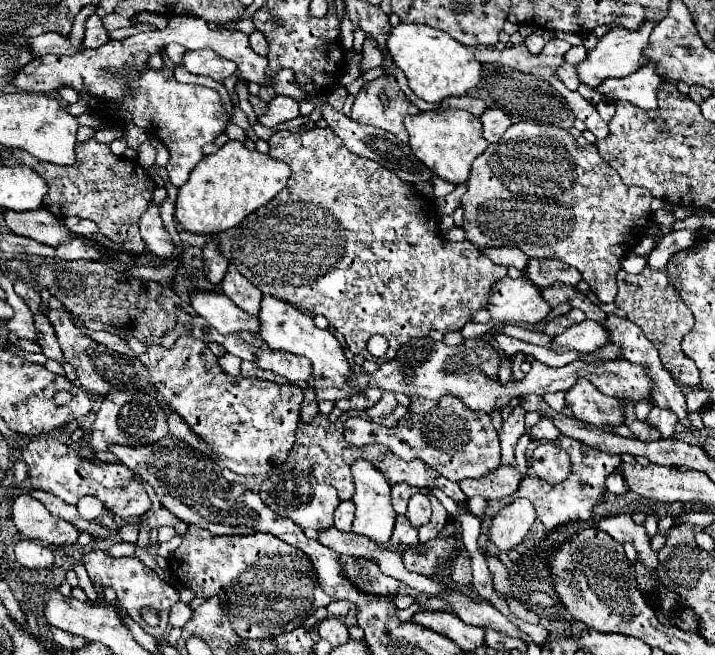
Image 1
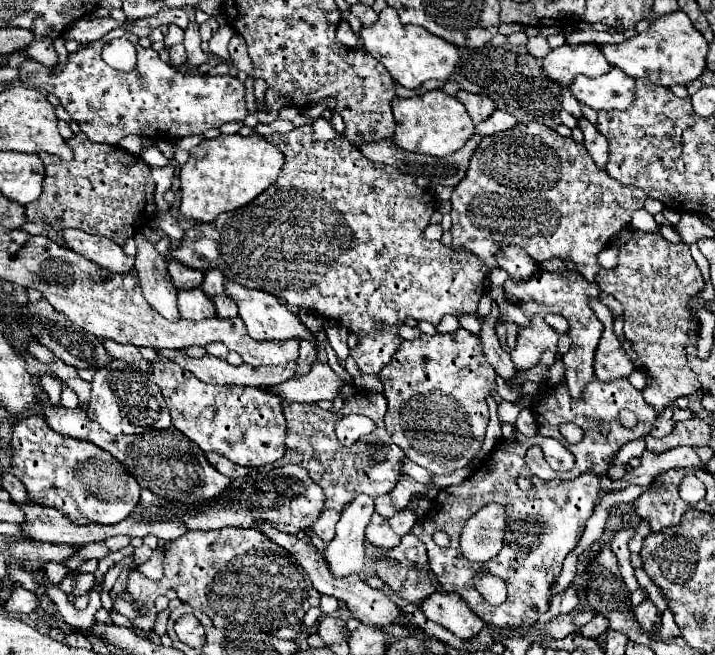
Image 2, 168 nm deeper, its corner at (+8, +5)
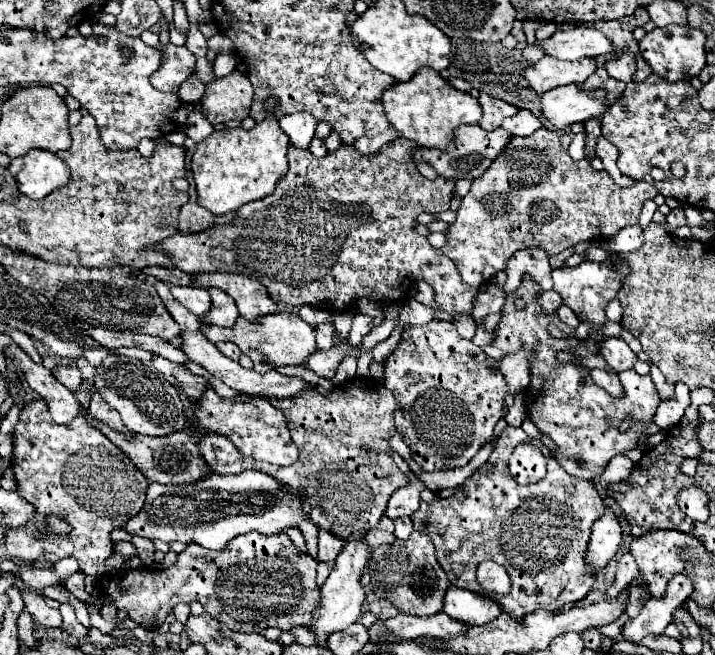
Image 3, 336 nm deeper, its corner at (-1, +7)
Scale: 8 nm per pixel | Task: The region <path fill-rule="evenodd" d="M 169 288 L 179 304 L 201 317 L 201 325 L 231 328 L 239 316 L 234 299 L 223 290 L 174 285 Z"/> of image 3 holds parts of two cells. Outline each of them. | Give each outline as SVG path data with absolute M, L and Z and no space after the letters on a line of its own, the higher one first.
M169 285L169 288L174 299L178 300L179 304L188 308L196 316L201 317L210 311L212 299L210 293L208 293L208 289L174 285Z
M212 287L208 289L212 299L210 311L201 316L201 325L210 325L214 327L231 328L234 326L239 316L236 303L226 292Z

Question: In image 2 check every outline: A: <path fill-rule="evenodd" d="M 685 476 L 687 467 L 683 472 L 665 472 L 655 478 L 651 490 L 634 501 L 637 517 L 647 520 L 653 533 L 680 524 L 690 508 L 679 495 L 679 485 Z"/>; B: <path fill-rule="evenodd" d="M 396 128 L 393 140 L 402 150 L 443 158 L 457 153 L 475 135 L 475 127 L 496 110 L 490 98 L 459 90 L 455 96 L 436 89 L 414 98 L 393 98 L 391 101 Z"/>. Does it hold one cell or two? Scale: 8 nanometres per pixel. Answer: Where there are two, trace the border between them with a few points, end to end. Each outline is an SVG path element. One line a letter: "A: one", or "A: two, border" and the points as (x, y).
A: one
B: two, border (455, 96), (468, 113), (474, 127)

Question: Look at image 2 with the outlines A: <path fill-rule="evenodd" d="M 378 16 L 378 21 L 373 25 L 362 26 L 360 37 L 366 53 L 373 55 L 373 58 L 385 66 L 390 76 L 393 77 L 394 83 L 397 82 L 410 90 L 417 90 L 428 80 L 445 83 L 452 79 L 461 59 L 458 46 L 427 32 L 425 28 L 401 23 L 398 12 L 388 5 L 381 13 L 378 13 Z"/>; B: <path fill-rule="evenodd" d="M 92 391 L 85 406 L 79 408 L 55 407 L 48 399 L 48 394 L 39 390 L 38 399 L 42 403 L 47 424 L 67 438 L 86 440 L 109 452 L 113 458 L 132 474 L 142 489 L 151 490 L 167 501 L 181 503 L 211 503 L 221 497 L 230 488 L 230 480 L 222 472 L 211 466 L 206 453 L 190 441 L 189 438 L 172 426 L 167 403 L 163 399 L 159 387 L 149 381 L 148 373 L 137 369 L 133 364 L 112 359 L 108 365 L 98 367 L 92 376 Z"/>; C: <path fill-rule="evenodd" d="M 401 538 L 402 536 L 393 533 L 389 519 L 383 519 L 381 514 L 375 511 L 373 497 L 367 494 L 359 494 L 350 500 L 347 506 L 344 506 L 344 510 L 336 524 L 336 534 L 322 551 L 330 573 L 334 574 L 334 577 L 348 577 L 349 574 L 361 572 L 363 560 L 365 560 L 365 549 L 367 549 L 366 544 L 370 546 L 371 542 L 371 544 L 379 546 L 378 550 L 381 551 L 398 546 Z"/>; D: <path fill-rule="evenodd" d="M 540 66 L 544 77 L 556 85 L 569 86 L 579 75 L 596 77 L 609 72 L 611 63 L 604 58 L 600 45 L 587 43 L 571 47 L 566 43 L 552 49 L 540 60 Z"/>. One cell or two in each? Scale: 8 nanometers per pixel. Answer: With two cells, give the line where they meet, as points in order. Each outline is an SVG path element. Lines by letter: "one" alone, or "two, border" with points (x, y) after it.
A: one
B: two, border (85, 406), (87, 416), (112, 434), (136, 434), (148, 428), (162, 429), (171, 426)
C: two, border (375, 511), (364, 529), (366, 543)
D: one

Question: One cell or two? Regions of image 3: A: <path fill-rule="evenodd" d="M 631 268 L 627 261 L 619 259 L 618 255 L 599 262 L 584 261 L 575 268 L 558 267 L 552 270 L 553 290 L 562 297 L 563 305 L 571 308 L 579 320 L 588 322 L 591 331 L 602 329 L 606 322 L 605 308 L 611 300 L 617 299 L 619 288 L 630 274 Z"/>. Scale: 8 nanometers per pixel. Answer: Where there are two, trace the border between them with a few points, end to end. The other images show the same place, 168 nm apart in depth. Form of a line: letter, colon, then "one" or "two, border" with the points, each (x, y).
A: one

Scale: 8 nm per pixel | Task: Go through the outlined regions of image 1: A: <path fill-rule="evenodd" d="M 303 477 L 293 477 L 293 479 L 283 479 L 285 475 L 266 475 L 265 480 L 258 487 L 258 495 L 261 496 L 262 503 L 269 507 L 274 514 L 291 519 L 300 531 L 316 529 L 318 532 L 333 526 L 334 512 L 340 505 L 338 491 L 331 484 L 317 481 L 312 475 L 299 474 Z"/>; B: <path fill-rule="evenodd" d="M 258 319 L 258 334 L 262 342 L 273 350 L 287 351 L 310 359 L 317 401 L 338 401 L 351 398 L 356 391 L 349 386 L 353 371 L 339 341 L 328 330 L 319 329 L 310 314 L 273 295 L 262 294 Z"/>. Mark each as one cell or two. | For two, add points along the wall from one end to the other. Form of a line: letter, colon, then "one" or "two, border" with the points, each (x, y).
A: one
B: one

